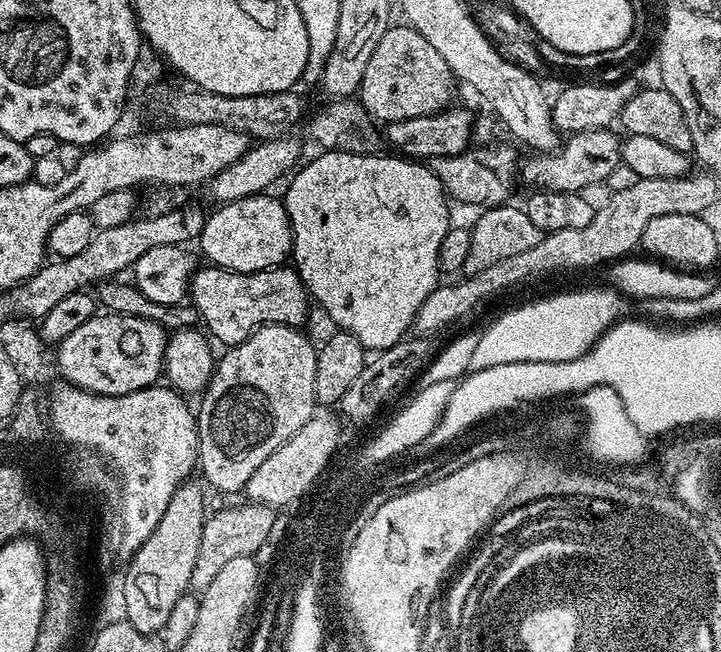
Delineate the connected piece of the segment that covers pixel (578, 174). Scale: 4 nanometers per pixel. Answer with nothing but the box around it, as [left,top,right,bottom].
[519,127,622,193]

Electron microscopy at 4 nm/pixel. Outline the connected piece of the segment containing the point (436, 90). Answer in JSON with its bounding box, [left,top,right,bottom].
[358,26,454,125]

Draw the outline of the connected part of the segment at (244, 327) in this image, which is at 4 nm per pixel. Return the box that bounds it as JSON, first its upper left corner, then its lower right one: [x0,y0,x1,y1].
[190,266,310,346]

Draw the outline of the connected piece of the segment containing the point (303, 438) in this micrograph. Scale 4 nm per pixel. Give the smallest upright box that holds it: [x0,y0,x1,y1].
[242,410,341,510]

